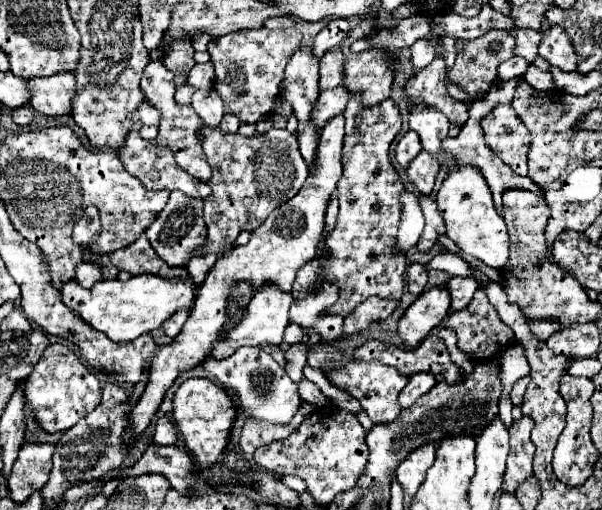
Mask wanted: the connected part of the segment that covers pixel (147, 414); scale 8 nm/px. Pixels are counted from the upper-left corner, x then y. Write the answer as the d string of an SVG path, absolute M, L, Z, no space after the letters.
M338 114L320 130L316 158L314 158L314 164L310 164L306 186L302 186L302 190L298 190L298 194L290 202L286 202L278 210L270 212L270 216L252 232L250 242L246 246L234 246L234 250L230 250L230 254L218 256L216 264L206 274L204 286L198 288L196 302L190 310L190 316L188 316L184 328L168 346L164 346L152 358L148 386L146 386L140 402L136 404L136 408L128 416L130 426L124 436L128 444L132 444L146 430L146 426L154 418L154 414L164 398L164 392L172 386L178 372L194 368L196 364L202 362L202 358L208 354L208 350L212 350L212 344L218 338L218 332L230 322L226 318L226 302L228 302L230 288L238 280L250 280L254 288L258 288L264 282L274 282L282 290L290 292L292 282L296 278L296 270L300 270L306 262L310 262L316 256L318 242L324 234L326 206L334 194L338 178L342 176L342 162L340 162L342 138L344 138L344 116Z

